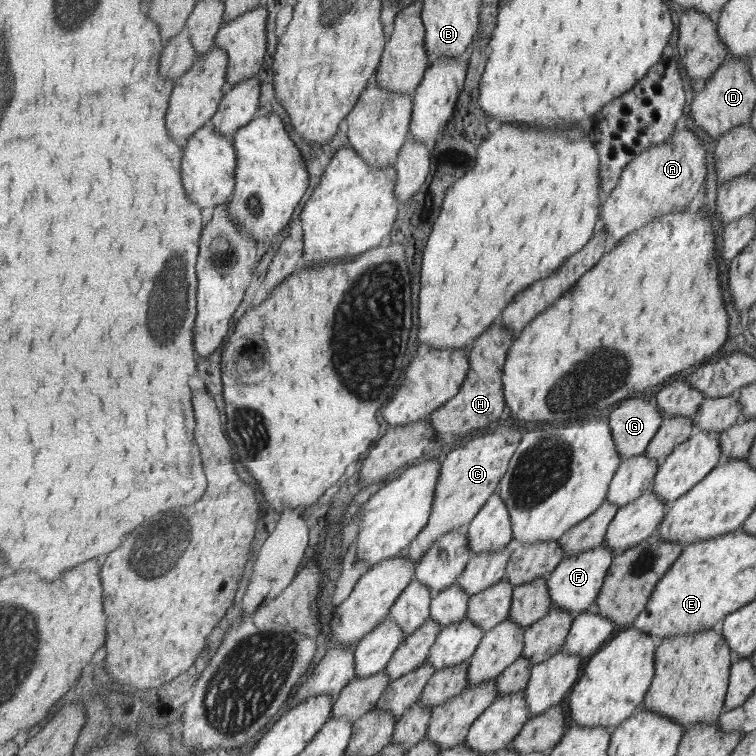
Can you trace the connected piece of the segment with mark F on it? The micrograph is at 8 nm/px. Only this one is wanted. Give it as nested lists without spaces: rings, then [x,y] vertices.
[[[606,541],[601,546],[587,552],[566,556],[561,564],[557,565],[554,572],[547,576],[553,606],[559,607],[563,611],[569,611],[575,617],[595,609],[596,601],[614,558],[614,551],[610,549]]]

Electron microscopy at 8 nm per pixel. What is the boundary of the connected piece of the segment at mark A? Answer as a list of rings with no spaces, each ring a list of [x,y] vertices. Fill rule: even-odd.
[[[681,124],[669,141],[655,145],[635,158],[623,172],[617,188],[602,205],[604,230],[609,233],[610,247],[619,245],[630,234],[647,226],[658,216],[687,209],[705,178],[705,148],[695,134]]]

